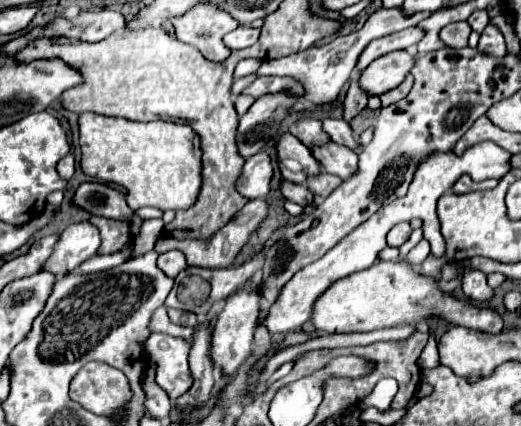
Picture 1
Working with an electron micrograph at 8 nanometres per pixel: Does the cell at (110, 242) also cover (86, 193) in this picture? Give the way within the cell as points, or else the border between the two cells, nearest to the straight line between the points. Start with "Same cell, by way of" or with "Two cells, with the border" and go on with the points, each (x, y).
Two cells, with the border (92, 215), (112, 218), (118, 221), (127, 221), (130, 229), (132, 230), (132, 235), (134, 236)

